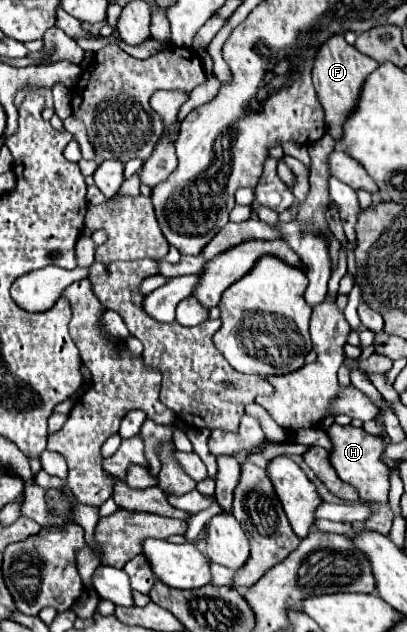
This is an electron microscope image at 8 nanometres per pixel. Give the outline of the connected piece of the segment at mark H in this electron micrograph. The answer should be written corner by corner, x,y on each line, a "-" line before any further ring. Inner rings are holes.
333,423
327,429
327,435
329,435
331,443
333,443
333,447
329,451
329,461
331,461
333,469
337,471
337,475
345,483
349,483
351,487
357,489
361,501
387,505
387,497
389,497
389,469
381,463
381,453
383,453
383,447
385,447
381,437
369,435
361,427
353,427
353,425
341,427
337,423

